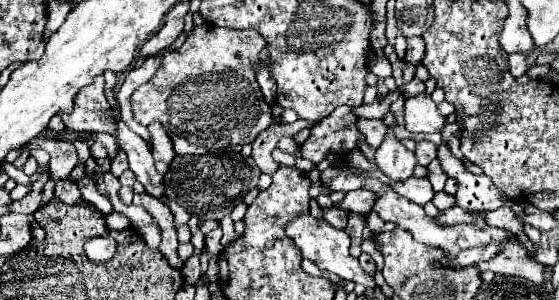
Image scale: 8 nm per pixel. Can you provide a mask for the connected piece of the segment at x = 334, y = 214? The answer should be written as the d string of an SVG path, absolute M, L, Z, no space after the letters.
M335 207L331 209L321 208L324 219L330 223L333 227L344 230L348 223L348 213L337 209Z

